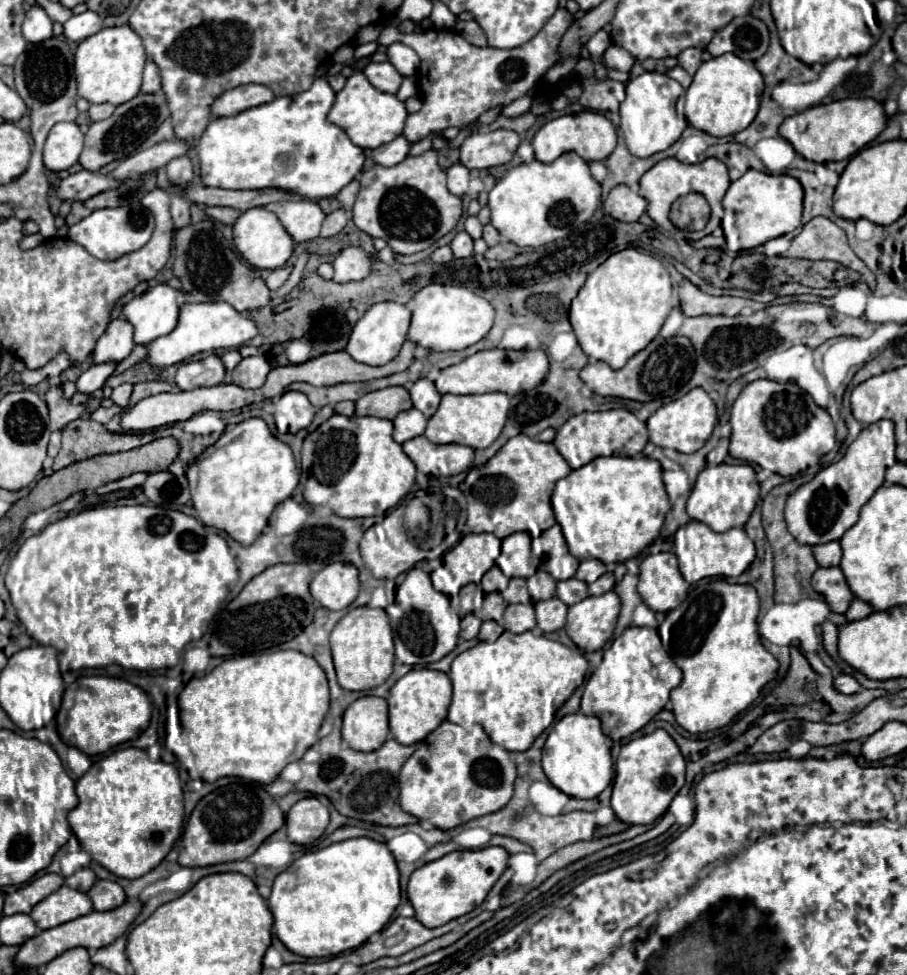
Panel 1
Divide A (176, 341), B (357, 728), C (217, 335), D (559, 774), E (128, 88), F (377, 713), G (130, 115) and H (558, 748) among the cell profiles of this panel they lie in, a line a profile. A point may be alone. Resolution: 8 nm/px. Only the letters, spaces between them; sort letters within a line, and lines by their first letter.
A C
B F
D H
E
G

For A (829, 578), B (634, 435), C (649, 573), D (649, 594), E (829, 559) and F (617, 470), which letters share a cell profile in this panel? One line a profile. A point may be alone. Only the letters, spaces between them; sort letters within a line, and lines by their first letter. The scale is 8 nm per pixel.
A
B
C D
E
F

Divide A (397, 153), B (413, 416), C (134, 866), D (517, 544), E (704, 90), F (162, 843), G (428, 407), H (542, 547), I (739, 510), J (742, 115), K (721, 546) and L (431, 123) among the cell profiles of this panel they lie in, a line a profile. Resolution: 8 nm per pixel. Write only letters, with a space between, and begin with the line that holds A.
A
B
C F
D
E J
G
H
I
K
L

